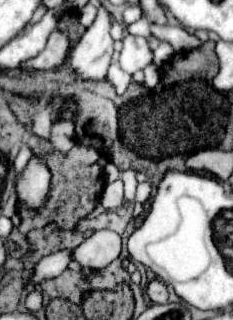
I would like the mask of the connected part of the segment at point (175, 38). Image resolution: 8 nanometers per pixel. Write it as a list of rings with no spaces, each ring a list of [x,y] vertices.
[[[150,24],[150,30],[152,30],[152,34],[156,38],[168,40],[176,52],[188,52],[188,50],[194,50],[194,48],[200,48],[202,46],[200,38],[194,36],[192,32],[188,32],[182,26],[178,26],[178,30],[164,30],[164,26]]]

